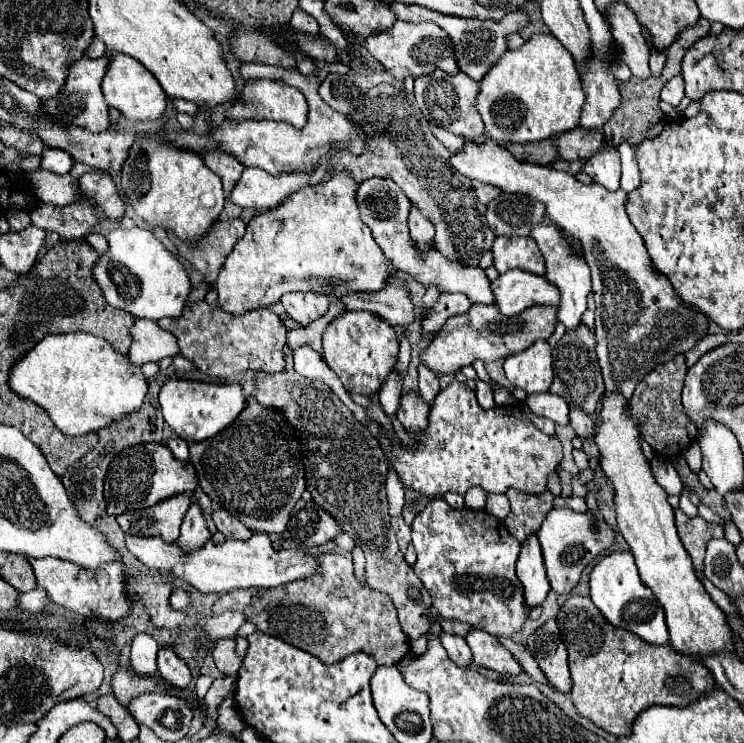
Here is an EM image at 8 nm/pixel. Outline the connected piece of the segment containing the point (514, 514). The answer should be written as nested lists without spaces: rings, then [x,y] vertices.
[[[508,489],[506,497],[510,499],[512,511],[504,519],[504,525],[520,543],[524,543],[530,533],[538,531],[546,513],[554,509],[552,491],[544,491],[542,495],[528,495],[518,489]]]

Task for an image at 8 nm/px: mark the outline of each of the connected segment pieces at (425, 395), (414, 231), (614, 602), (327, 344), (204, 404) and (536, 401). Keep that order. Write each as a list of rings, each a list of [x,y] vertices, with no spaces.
[[[424,365],[418,367],[418,373],[420,373],[418,393],[420,393],[420,397],[426,401],[426,405],[432,407],[432,405],[434,405],[434,399],[436,399],[436,393],[440,391],[438,379],[436,379],[436,375],[434,375],[428,367],[424,367]]]
[[[410,209],[408,225],[410,225],[412,241],[416,243],[418,251],[424,253],[428,249],[428,243],[434,239],[434,225],[422,213],[418,213],[418,209]]]
[[[614,551],[606,557],[602,557],[592,573],[590,573],[590,599],[602,611],[608,623],[614,627],[622,627],[646,643],[652,645],[666,645],[668,643],[668,629],[664,623],[664,611],[660,603],[656,601],[654,593],[640,581],[638,567],[634,563],[632,553],[628,551]]]
[[[346,311],[338,319],[334,319],[324,331],[324,359],[328,367],[340,377],[346,391],[372,397],[374,393],[380,391],[380,385],[384,383],[384,379],[398,361],[398,337],[390,323],[382,321],[382,317],[366,311]]]
[[[168,379],[160,389],[160,405],[164,421],[184,441],[204,441],[228,427],[246,407],[246,397],[240,385],[212,385],[186,379]]]
[[[536,393],[526,397],[526,405],[538,417],[546,417],[558,425],[568,423],[568,405],[554,393]]]

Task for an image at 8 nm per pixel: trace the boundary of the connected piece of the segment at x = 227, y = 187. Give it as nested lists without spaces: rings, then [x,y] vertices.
[[[208,151],[206,153],[206,159],[204,163],[222,177],[222,183],[224,183],[224,193],[228,195],[232,191],[232,187],[236,185],[236,181],[240,179],[242,171],[244,171],[244,165],[242,161],[238,161],[236,157],[230,157],[230,153],[218,153],[216,151]]]

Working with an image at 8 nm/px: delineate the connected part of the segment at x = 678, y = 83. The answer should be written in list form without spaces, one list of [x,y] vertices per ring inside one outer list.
[[[678,75],[678,77],[672,77],[670,81],[666,81],[664,87],[662,87],[660,97],[662,97],[662,101],[670,103],[672,107],[678,107],[682,97],[684,97],[684,81],[682,81],[682,77]]]

